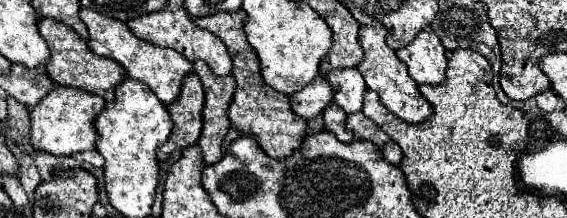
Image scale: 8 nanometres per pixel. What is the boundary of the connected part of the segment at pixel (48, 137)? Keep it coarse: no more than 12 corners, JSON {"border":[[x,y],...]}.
{"border":[[54,88],[30,112],[30,142],[54,156],[96,150],[106,102]]}

